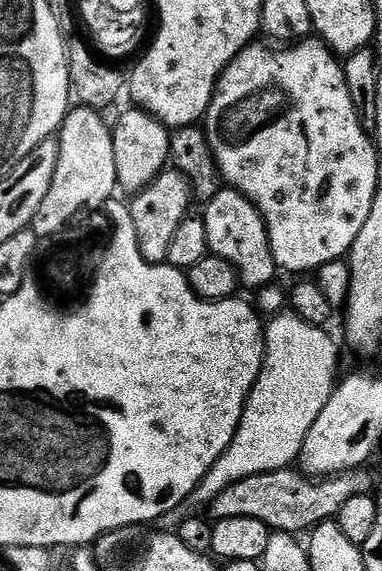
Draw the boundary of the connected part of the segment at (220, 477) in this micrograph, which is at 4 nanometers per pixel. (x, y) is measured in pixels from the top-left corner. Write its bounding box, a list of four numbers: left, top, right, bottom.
[191,312,339,507]

